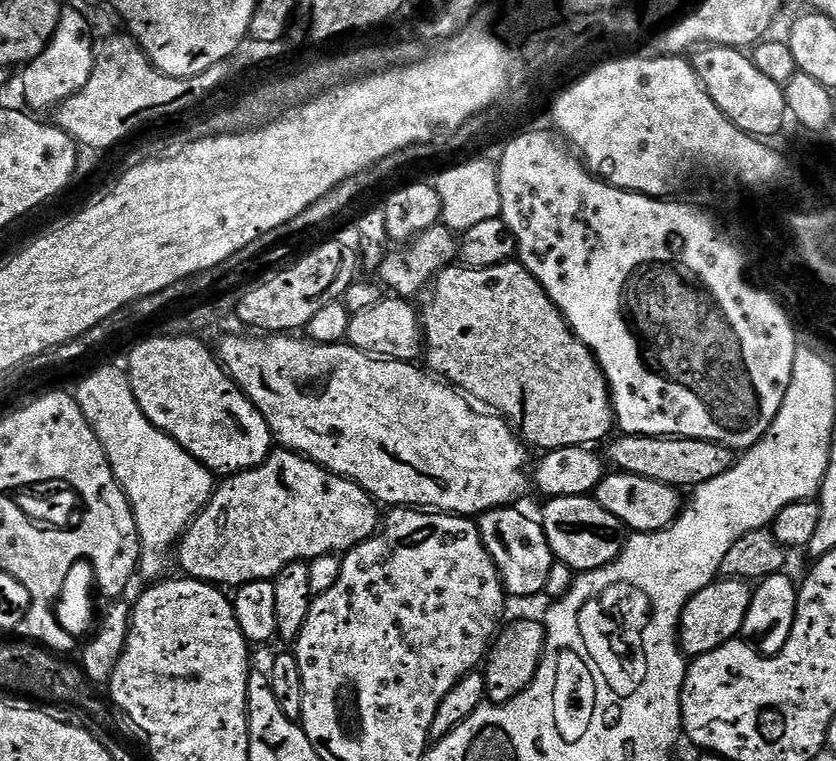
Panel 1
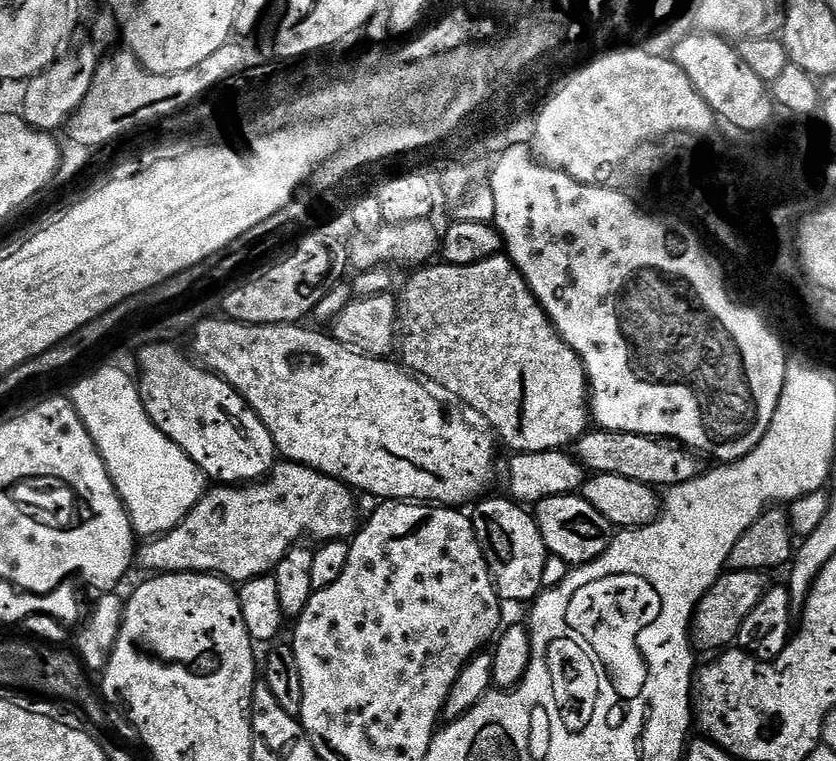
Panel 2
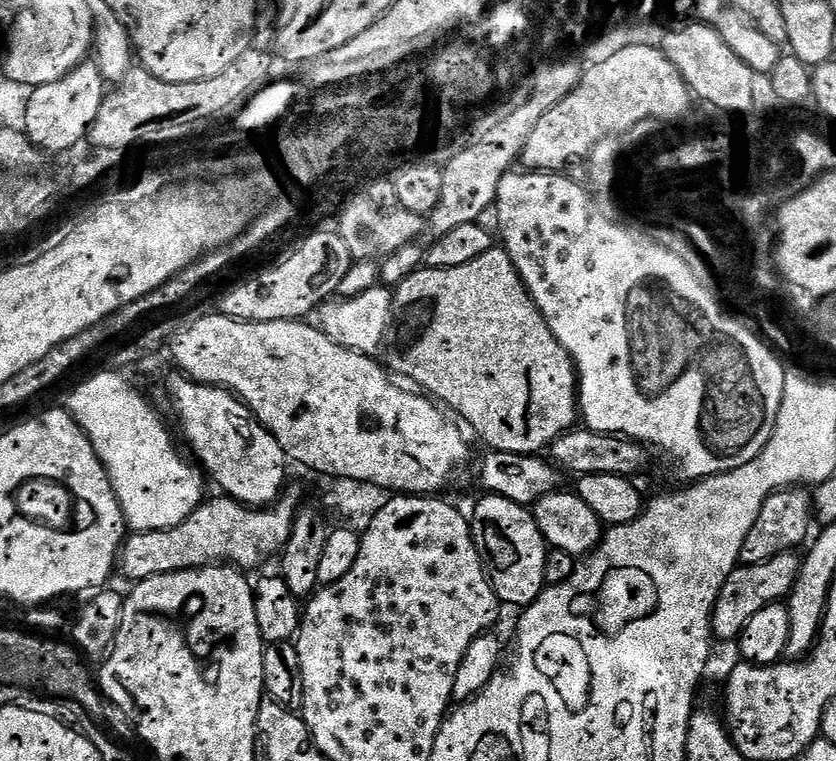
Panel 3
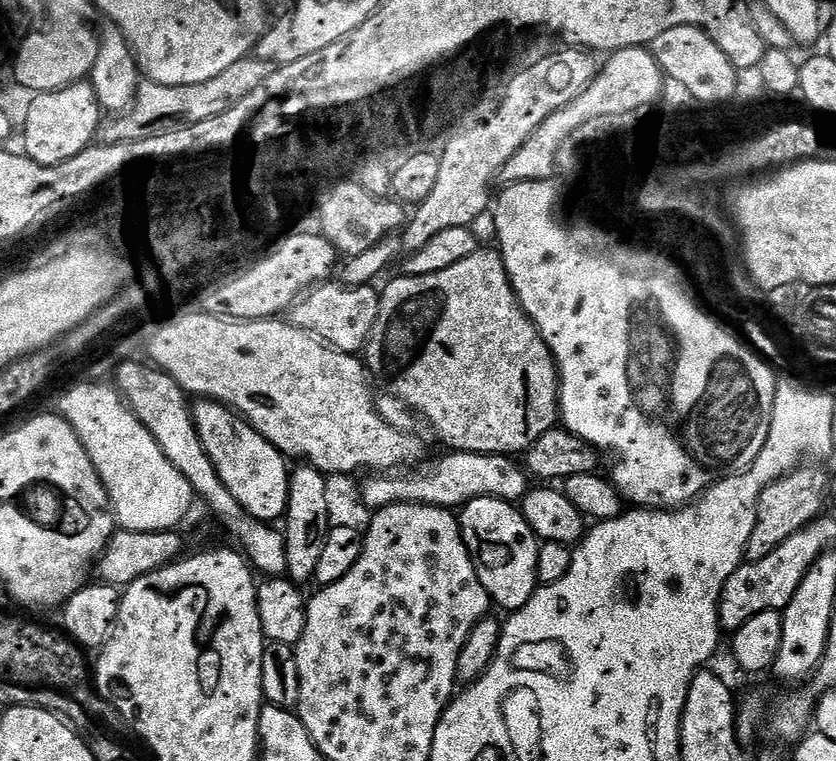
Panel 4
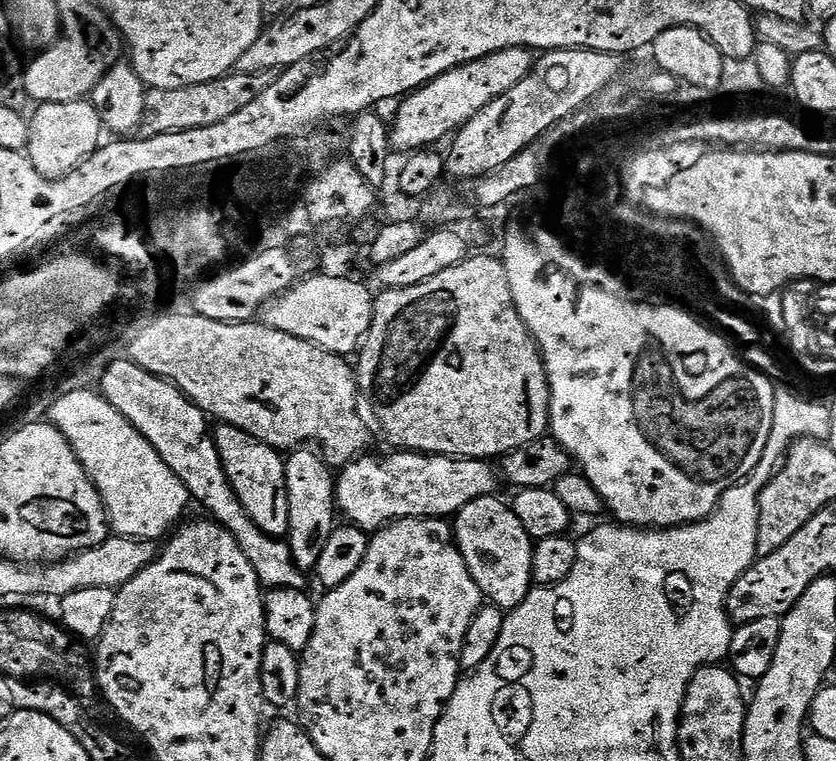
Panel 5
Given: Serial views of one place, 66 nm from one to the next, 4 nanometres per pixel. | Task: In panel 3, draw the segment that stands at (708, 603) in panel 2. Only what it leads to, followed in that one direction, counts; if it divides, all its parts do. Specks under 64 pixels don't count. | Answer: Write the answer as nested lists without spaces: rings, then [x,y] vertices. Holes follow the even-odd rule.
[[[795,551],[783,552],[765,564],[740,564],[735,568],[712,606],[711,635],[717,641],[735,641],[748,625],[748,620],[758,614],[758,610],[787,601],[796,581],[796,571],[800,568],[800,560],[796,555]]]

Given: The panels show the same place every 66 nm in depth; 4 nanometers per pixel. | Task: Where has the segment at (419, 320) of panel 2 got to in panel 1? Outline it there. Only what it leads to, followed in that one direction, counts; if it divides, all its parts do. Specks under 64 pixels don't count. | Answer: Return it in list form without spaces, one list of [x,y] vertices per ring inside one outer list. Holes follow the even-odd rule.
[[[509,262],[489,268],[466,268],[463,266],[446,268],[436,277],[427,300],[428,305],[425,306],[424,312],[422,308],[422,344],[426,349],[426,360],[428,356],[429,365],[427,364],[427,367],[437,377],[443,378],[451,387],[467,394],[473,401],[481,400],[485,404],[485,406],[483,405],[485,409],[491,410],[512,422],[520,420],[518,435],[525,445],[531,446],[533,449],[535,449],[534,447],[540,448],[539,450],[583,448],[585,446],[596,446],[599,440],[601,442],[607,441],[613,435],[612,394],[608,390],[608,380],[604,377],[604,371],[600,369],[596,355],[572,333],[571,326],[558,310],[558,306],[554,306],[554,302],[550,302],[546,290],[542,290],[542,286],[536,281],[534,274],[527,272],[520,263]]]

